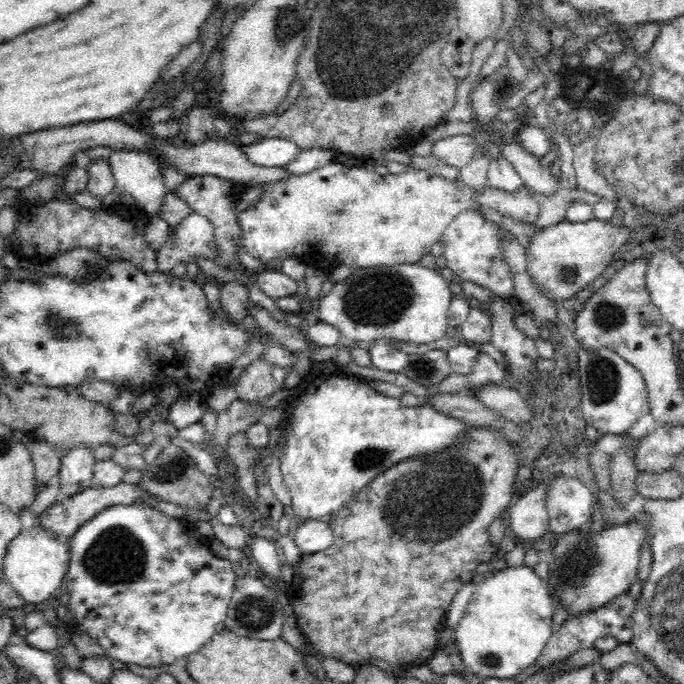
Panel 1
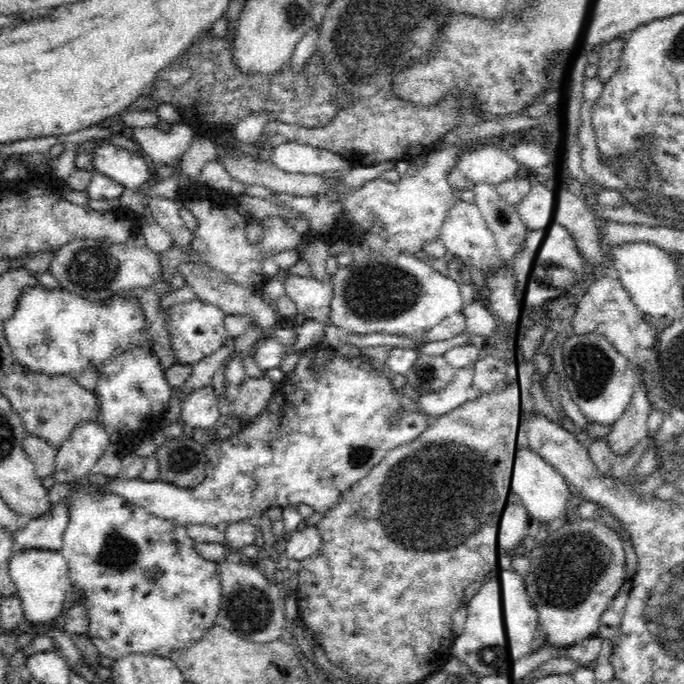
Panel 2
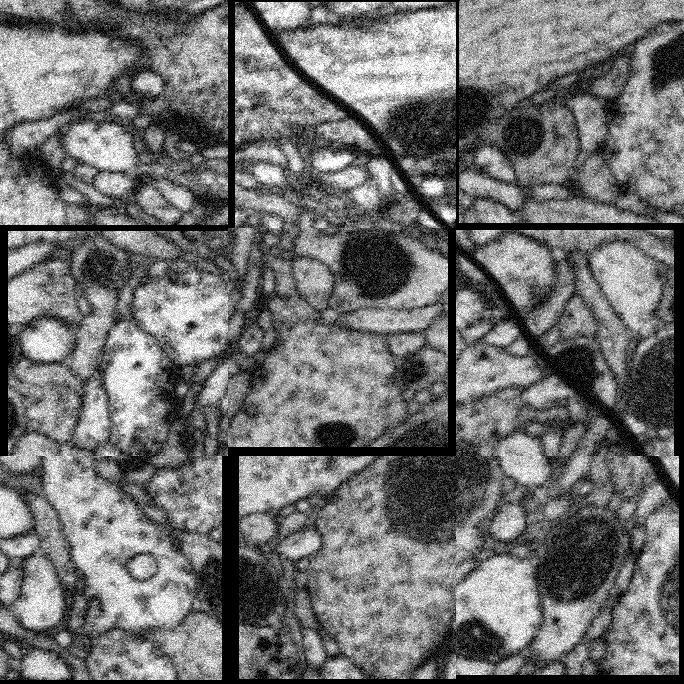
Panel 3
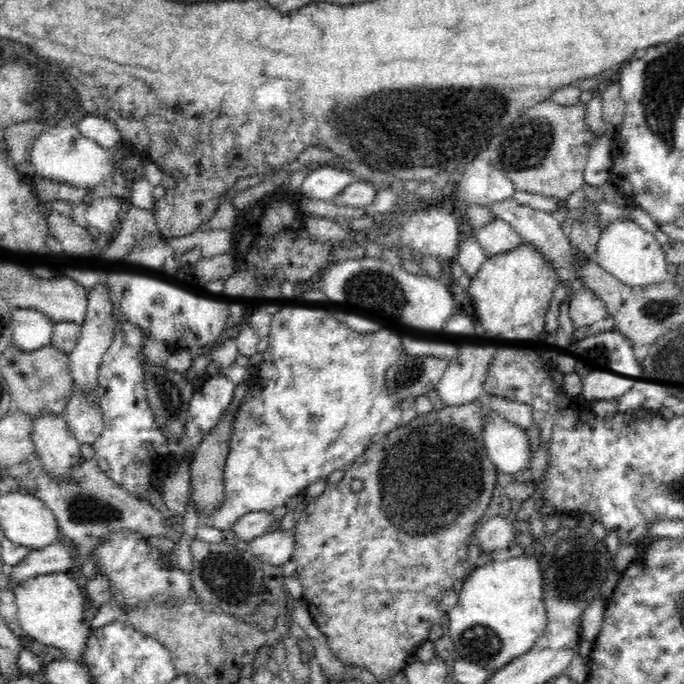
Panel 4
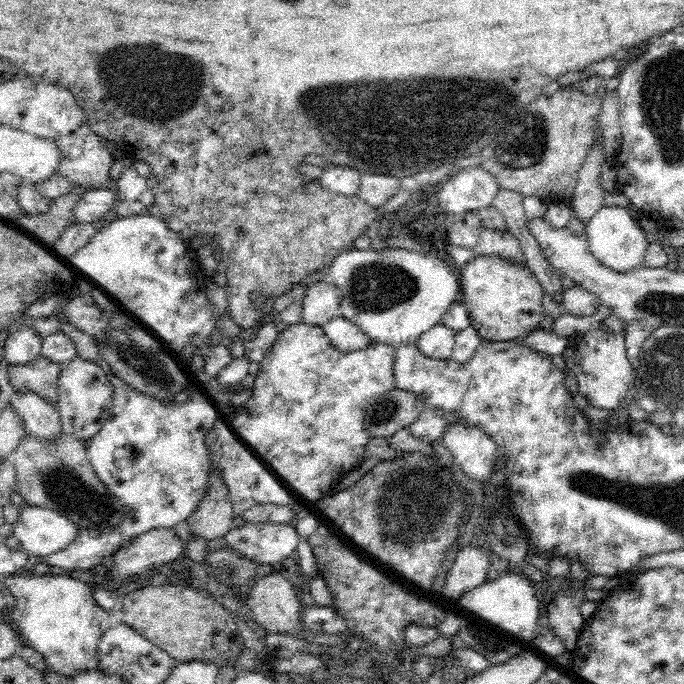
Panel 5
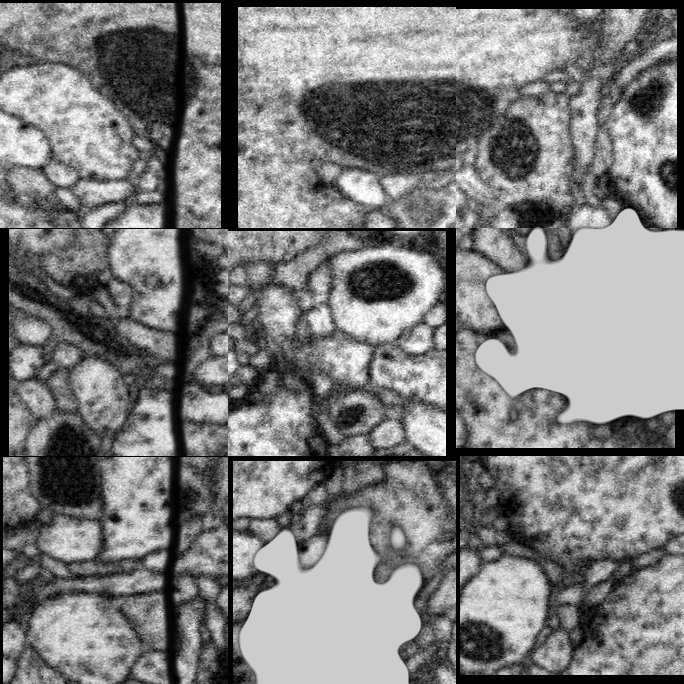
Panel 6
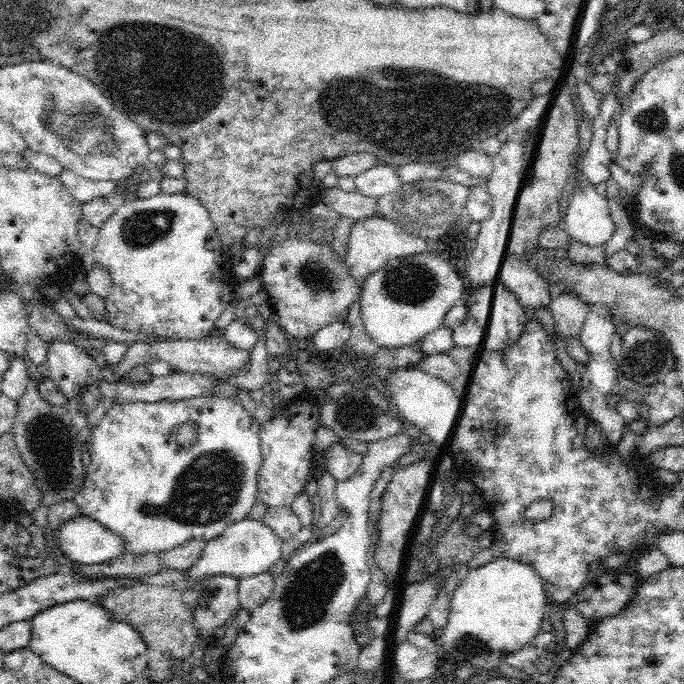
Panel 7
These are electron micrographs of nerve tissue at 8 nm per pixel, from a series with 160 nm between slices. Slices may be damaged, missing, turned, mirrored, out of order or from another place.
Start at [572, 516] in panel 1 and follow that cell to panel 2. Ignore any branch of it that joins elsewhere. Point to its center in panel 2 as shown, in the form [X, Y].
[546, 492]

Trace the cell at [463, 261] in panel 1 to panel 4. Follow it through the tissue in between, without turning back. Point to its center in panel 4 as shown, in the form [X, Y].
[433, 233]

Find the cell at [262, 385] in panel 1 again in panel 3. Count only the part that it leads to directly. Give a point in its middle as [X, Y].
[231, 399]

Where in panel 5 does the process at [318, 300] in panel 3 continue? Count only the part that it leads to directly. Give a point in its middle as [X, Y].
[321, 301]

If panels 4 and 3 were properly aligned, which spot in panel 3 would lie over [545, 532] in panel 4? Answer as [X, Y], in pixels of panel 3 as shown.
[545, 526]

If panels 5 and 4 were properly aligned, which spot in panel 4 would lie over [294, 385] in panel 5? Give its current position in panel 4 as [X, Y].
[305, 362]

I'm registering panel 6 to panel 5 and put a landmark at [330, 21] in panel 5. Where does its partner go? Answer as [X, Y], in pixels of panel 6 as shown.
[329, 24]

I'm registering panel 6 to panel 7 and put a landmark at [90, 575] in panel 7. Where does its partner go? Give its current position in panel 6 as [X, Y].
[96, 574]

